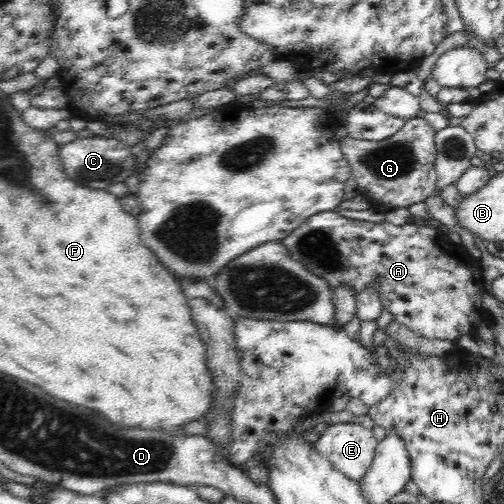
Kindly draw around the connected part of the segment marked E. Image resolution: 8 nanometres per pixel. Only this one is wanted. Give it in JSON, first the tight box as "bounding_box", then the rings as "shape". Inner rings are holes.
{"bounding_box":[314,422,378,482],"shape":[[[350,422],[328,425],[314,445],[343,476],[356,482],[364,478],[378,447],[372,428]]]}

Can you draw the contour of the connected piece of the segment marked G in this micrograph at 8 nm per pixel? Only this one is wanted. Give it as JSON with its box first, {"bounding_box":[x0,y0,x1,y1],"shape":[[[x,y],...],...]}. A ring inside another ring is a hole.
{"bounding_box":[340,118,436,210],"shape":[[[412,118],[394,136],[370,142],[348,138],[340,144],[340,150],[350,167],[352,178],[356,180],[360,194],[374,206],[384,210],[392,207],[406,207],[414,202],[424,201],[435,189],[436,172],[436,130],[424,118]]]}

